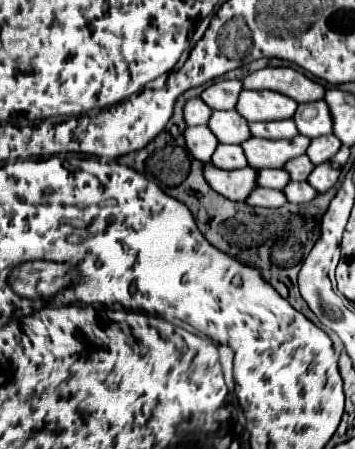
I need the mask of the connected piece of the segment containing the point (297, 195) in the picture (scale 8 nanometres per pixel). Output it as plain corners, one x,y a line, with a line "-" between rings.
291,183
283,189
283,193
287,195
289,203
307,203
319,195
315,189
311,189
309,183

